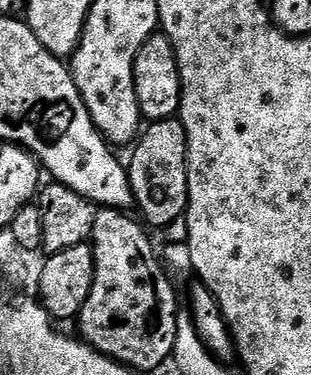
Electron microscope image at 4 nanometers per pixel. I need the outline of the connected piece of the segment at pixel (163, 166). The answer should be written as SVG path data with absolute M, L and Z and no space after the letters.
M173 117L149 122L132 149L132 160L126 163L132 197L147 226L168 227L179 219L181 222L188 209L188 138L182 120Z

